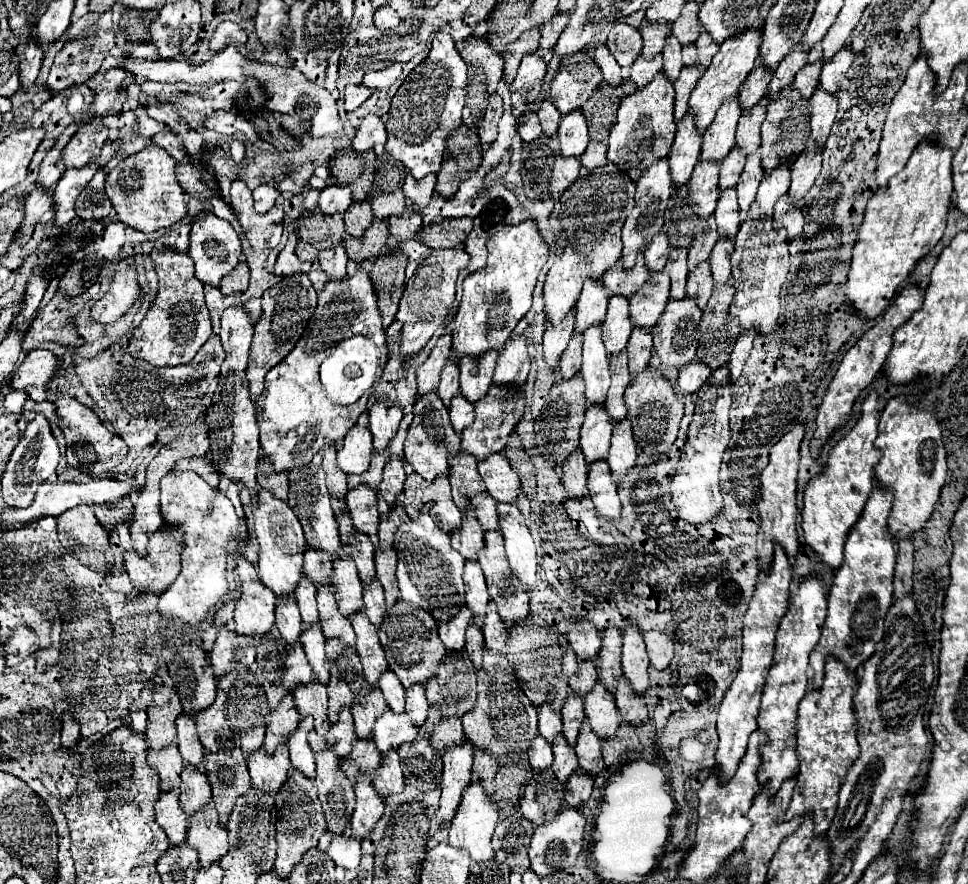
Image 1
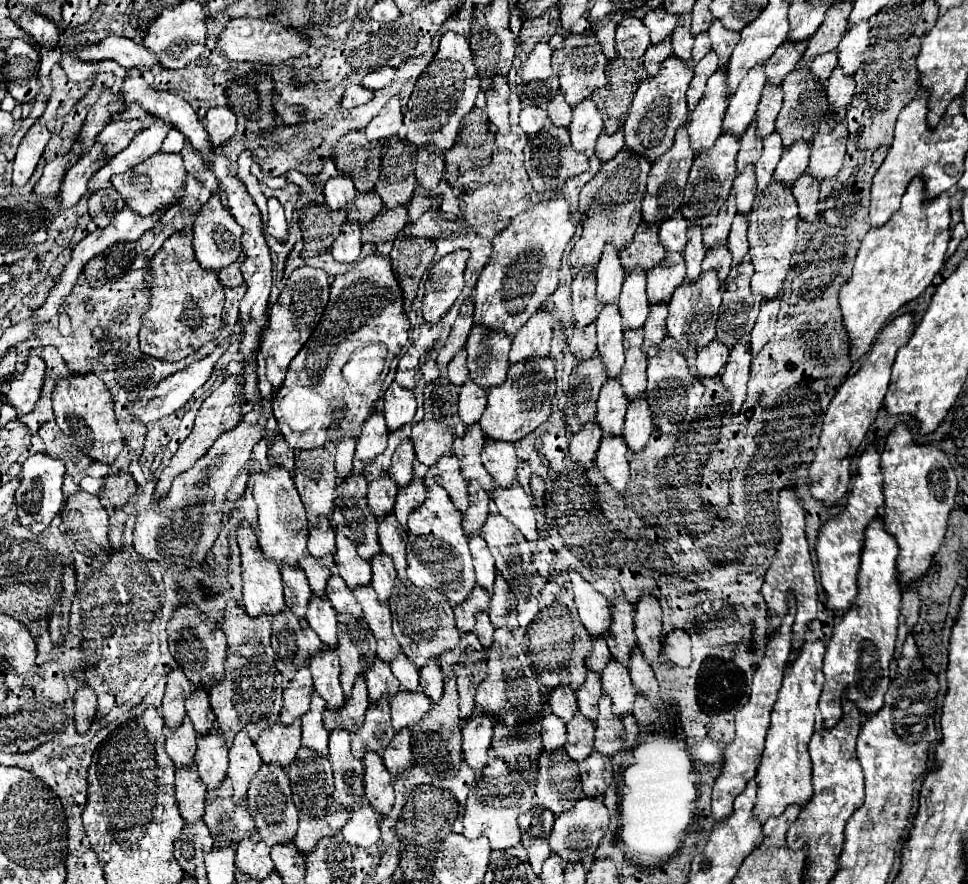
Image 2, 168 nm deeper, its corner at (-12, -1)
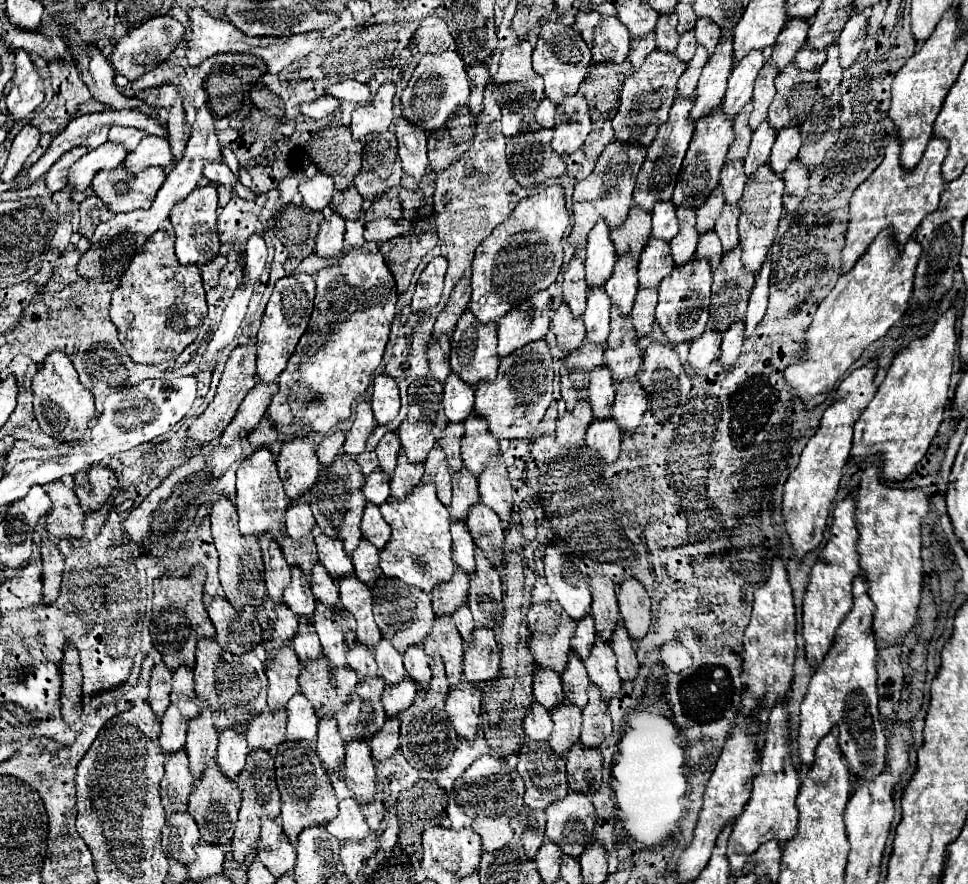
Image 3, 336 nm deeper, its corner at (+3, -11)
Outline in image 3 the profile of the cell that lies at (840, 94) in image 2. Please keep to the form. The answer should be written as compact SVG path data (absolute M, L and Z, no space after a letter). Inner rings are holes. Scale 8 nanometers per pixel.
M835 44L827 46L827 60L819 68L819 90L823 96L831 96L831 92L841 84L843 68L839 66L839 50Z

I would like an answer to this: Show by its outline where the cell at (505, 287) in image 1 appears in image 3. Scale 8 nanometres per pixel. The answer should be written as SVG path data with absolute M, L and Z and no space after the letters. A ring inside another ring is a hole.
M549 186L543 192L521 200L509 218L499 224L489 238L475 250L471 262L471 302L469 310L481 324L497 324L505 312L511 312L525 300L549 288L563 264L561 240L569 228L565 194L561 186Z

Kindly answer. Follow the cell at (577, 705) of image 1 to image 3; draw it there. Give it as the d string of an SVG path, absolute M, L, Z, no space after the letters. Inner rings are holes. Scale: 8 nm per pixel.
M569 654L569 664L567 664L567 670L561 675L561 682L565 698L583 710L587 704L589 678L579 656Z

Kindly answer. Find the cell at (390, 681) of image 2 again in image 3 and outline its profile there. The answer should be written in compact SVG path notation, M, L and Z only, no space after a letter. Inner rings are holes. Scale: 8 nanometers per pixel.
M355 646L347 652L347 664L357 672L357 676L363 680L365 676L377 676L377 664L373 660L373 650L365 646Z

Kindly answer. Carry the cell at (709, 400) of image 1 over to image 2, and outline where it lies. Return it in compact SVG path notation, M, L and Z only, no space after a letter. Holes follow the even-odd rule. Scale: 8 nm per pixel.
M738 340L732 350L730 358L724 368L722 384L726 390L732 392L732 412L738 412L744 398L746 398L746 382L748 382L748 370L750 370L750 342L748 340Z

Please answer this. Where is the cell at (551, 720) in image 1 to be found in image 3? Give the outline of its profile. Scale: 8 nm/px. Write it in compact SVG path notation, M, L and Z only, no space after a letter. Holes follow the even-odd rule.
M537 668L535 676L533 676L533 694L535 694L535 700L543 708L549 708L549 712L553 708L557 708L557 704L561 704L561 700L563 700L559 674L549 668L547 670Z

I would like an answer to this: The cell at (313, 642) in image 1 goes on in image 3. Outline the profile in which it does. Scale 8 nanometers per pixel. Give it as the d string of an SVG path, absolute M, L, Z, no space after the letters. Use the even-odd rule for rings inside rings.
M293 568L291 574L291 584L289 588L285 588L285 604L289 606L289 610L293 614L297 614L299 618L313 618L315 612L315 598L311 594L311 580L307 574L303 574L301 570Z

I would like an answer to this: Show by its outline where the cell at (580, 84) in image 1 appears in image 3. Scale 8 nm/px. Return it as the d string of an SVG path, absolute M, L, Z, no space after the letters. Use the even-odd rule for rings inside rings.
M547 22L541 28L537 46L533 50L533 70L537 70L545 80L545 96L557 106L565 96L577 94L579 86L585 80L587 68L591 64L591 50L579 36L573 26L565 26L561 22Z

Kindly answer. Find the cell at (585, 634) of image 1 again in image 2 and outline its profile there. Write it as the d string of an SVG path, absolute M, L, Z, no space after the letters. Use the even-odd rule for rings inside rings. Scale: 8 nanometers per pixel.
M568 568L570 580L572 580L572 590L574 590L574 600L578 608L578 616L590 636L606 636L608 634L608 618L610 618L610 604L606 598L592 588L588 580L584 580L576 570Z

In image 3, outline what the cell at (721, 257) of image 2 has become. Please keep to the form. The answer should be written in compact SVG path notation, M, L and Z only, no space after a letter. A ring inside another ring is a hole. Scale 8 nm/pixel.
M707 232L699 238L699 244L697 244L693 258L695 260L707 260L711 264L711 270L717 270L721 258L723 258L723 250L721 250L721 242L719 242L715 232Z

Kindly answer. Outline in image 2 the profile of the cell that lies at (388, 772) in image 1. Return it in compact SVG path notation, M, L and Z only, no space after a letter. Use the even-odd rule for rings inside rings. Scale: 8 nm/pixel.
M402 728L394 734L390 744L384 748L384 764L390 774L400 774L412 766L412 748L410 748L410 730Z

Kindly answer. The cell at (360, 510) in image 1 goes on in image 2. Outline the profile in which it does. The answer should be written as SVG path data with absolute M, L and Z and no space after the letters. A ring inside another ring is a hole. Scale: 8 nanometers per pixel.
M384 474L378 480L370 482L370 486L368 486L368 506L370 506L370 510L378 518L386 516L394 508L396 494L398 494L398 484L390 478L390 474Z

